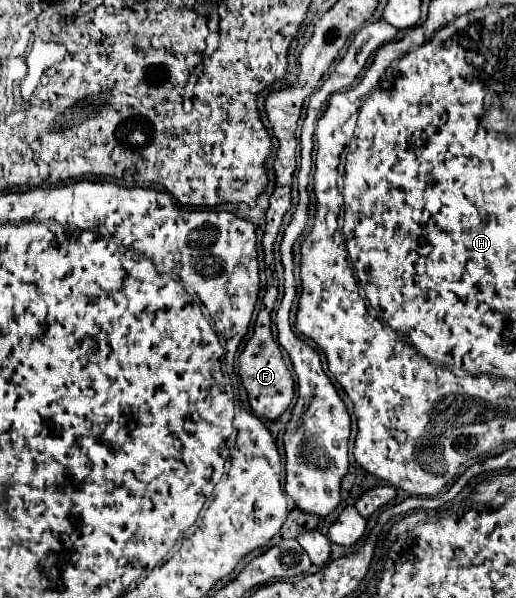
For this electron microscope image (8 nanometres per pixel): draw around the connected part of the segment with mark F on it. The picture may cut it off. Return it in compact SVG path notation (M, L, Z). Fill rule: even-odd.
M265 292L261 310L255 320L255 332L239 356L239 376L241 376L241 382L247 390L247 394L249 394L251 410L259 418L267 418L267 420L279 418L287 410L287 406L291 404L291 400L295 396L293 376L289 374L283 354L281 354L281 350L273 338L273 332L271 332L271 310L273 310L275 300L277 300L277 292Z

